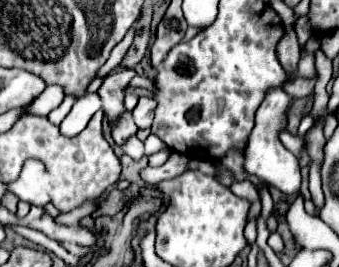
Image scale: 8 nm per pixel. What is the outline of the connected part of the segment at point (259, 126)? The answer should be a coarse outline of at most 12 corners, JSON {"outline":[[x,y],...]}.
{"outline":[[268,91],[244,167],[298,195],[298,159],[280,143],[290,95]]}

